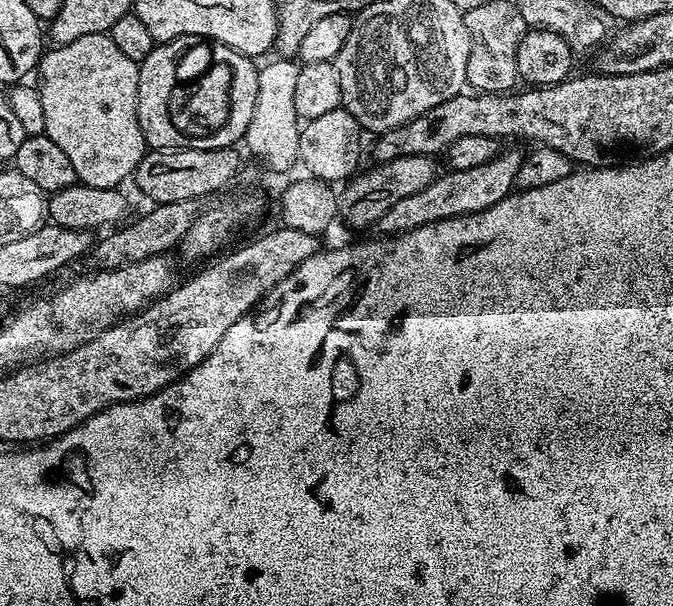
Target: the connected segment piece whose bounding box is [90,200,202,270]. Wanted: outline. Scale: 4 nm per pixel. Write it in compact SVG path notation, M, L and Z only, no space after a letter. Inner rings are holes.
M187 200L186 202L166 202L149 207L149 209L145 216L138 217L133 224L125 223L104 234L109 234L109 236L95 241L90 256L96 259L95 267L97 269L121 268L130 266L130 262L142 262L146 258L171 253L171 248L173 251L179 245L180 241L184 239L186 230L190 230L196 217L200 215L202 204L199 200Z

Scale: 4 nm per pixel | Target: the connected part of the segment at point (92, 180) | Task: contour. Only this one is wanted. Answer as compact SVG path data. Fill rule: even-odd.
M95 32L94 34L86 34L86 38L74 38L74 42L69 44L58 44L49 47L47 51L41 55L38 65L38 77L40 76L40 84L38 83L38 91L42 98L42 114L46 118L46 126L44 127L44 135L49 136L54 142L54 146L58 146L64 153L66 158L70 158L76 171L76 179L79 183L89 184L95 188L114 188L123 185L123 180L135 173L138 162L142 162L146 145L144 143L144 135L140 129L138 122L138 78L140 77L140 66L137 61L126 58L126 54L122 54L122 50L118 50L118 46L114 46L111 35Z

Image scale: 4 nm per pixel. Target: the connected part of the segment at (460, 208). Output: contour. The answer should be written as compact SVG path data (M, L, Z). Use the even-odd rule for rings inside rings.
M512 148L501 151L496 159L486 162L486 166L474 166L470 170L458 170L457 172L448 170L437 175L426 190L418 190L418 194L410 194L410 198L402 198L402 202L397 202L395 206L390 206L386 214L375 224L375 231L380 234L399 234L409 232L418 226L426 226L430 222L439 220L449 220L455 216L469 216L475 212L486 210L502 198L506 198L513 191L516 175L520 169L522 152Z

